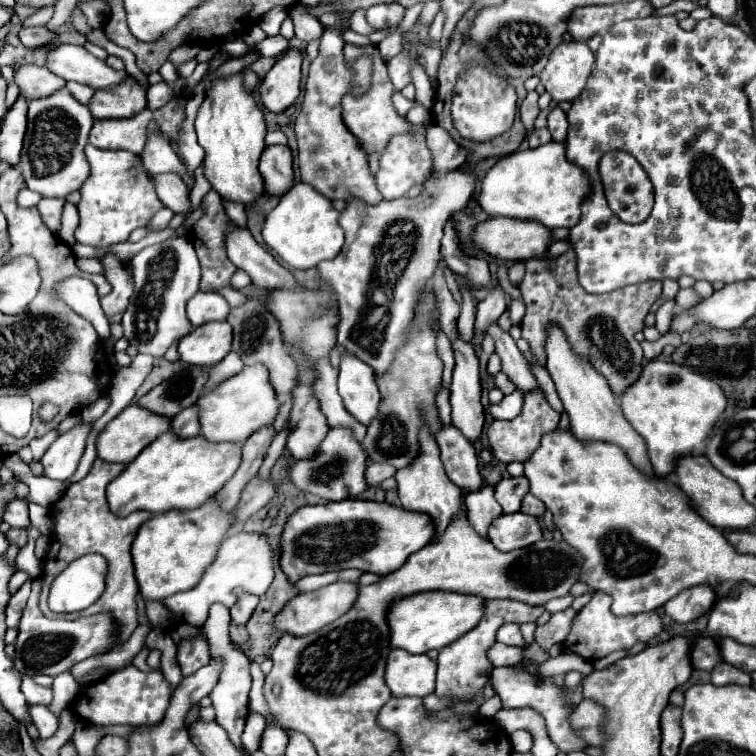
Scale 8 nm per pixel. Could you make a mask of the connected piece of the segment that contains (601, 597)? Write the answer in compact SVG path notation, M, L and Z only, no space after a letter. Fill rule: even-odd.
M594 592L592 600L576 614L572 630L564 640L564 648L582 656L584 660L598 660L616 650L628 650L634 644L650 642L662 632L662 620L656 612L632 614L632 616L614 616L610 610L610 596L604 592ZM660 626L660 628L658 628Z

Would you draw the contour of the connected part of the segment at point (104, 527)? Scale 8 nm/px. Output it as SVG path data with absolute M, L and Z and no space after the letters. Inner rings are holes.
M96 460L92 464L92 468L85 478L80 482L72 484L66 490L66 494L52 506L52 518L54 518L54 532L56 532L56 540L52 538L46 560L44 560L44 584L42 584L42 594L40 594L40 610L46 618L80 618L80 616L92 616L92 614L112 614L116 626L116 644L120 646L124 644L134 628L138 626L138 616L136 616L136 594L138 594L138 582L134 576L134 564L132 564L132 556L130 556L130 544L134 540L136 530L152 516L150 512L132 512L126 518L118 518L116 514L112 514L108 510L106 504L106 496L104 490L108 486L108 482L118 476L124 470L124 464L108 464L102 460ZM90 552L98 552L106 558L108 562L108 574L106 574L106 590L100 598L88 607L88 610L82 612L72 612L65 614L56 614L48 608L48 590L52 580L78 556L90 554Z

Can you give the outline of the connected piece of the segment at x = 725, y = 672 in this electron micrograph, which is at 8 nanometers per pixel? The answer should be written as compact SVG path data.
M724 662L724 664L718 664L718 666L712 670L712 684L714 684L714 686L726 686L726 684L752 686L752 680L750 680L750 674L740 672L740 668Z

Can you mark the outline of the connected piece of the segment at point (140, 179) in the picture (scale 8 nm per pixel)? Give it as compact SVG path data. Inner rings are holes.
M88 144L86 158L90 162L90 176L80 188L82 200L78 204L80 226L76 228L76 240L94 248L126 242L132 230L146 226L152 220L154 210L162 208L152 186L152 176L142 168L140 156L126 150L98 150Z

